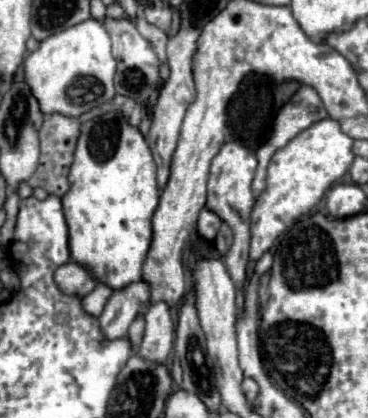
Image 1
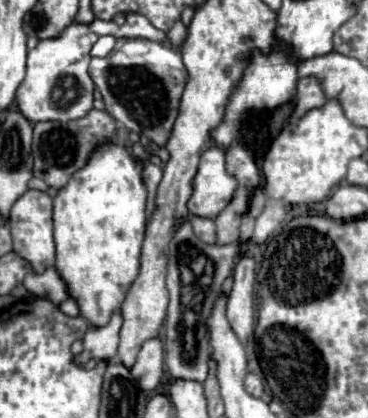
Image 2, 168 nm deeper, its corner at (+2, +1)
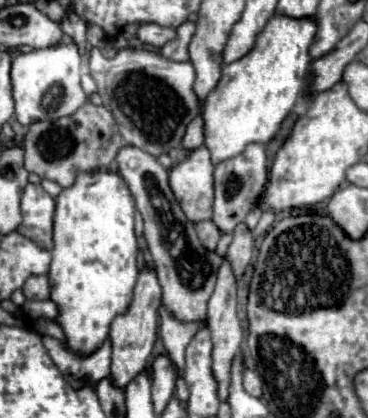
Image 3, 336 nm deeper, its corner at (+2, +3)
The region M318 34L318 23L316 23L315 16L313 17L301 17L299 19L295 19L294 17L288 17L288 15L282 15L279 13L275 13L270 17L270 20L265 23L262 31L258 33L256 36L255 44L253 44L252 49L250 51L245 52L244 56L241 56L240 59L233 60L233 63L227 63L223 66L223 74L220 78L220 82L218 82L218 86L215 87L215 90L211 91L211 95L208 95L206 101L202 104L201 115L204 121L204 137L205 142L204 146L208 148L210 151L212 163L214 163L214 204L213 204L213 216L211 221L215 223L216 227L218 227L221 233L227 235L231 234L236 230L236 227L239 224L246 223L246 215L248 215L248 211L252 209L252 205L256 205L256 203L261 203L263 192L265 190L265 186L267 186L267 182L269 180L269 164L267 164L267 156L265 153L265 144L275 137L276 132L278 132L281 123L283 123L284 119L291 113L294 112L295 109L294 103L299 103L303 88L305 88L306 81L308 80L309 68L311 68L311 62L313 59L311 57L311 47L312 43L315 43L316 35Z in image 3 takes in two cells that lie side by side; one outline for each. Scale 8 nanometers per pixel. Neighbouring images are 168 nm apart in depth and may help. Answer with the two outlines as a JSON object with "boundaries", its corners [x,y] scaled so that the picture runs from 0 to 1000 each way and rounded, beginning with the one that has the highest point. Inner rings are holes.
{"boundaries":[[[[747,31],[696,86],[685,117],[666,124],[652,141],[606,158],[606,177],[592,206],[573,218],[573,227],[565,227],[546,258],[554,289],[554,349],[571,361],[582,395],[652,368],[674,344],[728,344],[747,328],[772,285],[802,266],[793,256],[804,237],[810,246],[815,242],[851,148],[845,112],[848,103],[856,103],[861,81],[864,55],[856,38],[802,45]]],[[[674,344],[652,368],[614,380],[582,402],[582,488],[573,529],[601,557],[617,562],[641,550],[649,536],[668,533],[668,514],[685,490],[709,486],[715,459],[731,431],[731,392],[720,366],[720,344]]]]}

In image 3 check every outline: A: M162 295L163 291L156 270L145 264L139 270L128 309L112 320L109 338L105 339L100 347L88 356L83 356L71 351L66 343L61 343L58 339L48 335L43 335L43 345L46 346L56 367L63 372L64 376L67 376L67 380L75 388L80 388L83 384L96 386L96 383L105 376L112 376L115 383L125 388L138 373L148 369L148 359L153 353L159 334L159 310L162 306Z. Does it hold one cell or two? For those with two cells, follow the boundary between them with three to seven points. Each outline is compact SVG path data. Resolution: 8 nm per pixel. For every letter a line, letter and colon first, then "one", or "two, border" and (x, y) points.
A: two, border (110, 338), (110, 357), (111, 375)

